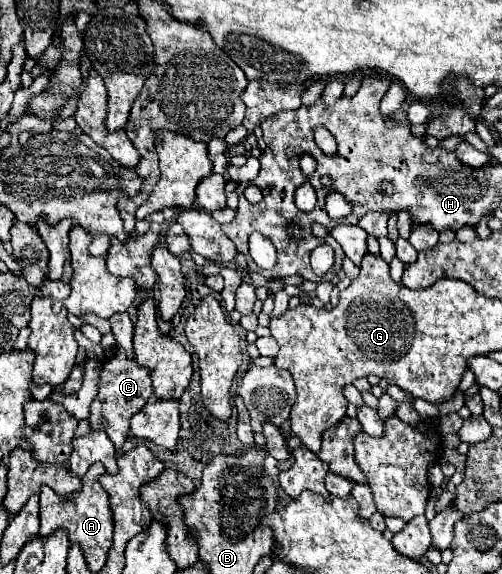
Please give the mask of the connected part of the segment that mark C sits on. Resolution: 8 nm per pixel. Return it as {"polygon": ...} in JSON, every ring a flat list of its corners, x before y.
{"polygon":[[116,348,114,356,108,362,104,362,100,372,100,392,90,406,90,418,88,418,90,428,104,430,108,438,114,442,114,446,120,448,128,438,130,418,144,408,150,394,152,394,152,382,150,382,148,370,140,368,134,360,128,360,124,350]]}

